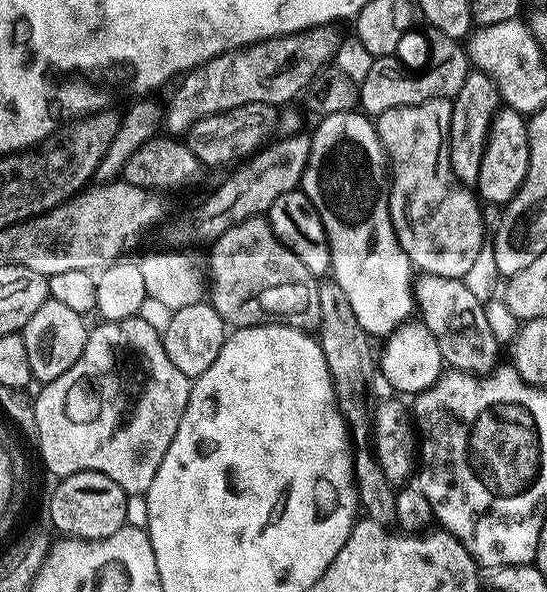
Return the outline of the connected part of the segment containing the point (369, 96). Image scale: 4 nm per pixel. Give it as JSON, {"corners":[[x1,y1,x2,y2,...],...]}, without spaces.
{"corners":[[444,33,434,34,435,42,431,45,431,54,427,57,427,66,416,73,406,73,398,56,374,58,368,74,358,82,358,108,364,114,377,119,385,111,393,107,425,103,434,97,453,98,461,91,461,83,465,83,469,72,469,58,466,48,456,38,447,37]]}

